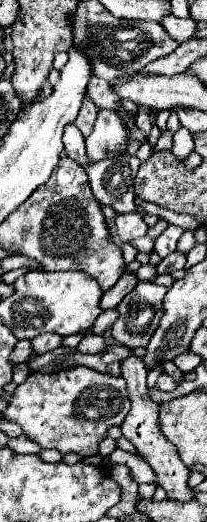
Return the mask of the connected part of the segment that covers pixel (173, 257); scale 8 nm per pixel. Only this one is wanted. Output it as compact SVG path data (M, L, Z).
M175 250L167 258L161 260L161 264L157 266L157 274L171 274L171 272L183 270L183 268L185 268L185 254Z

